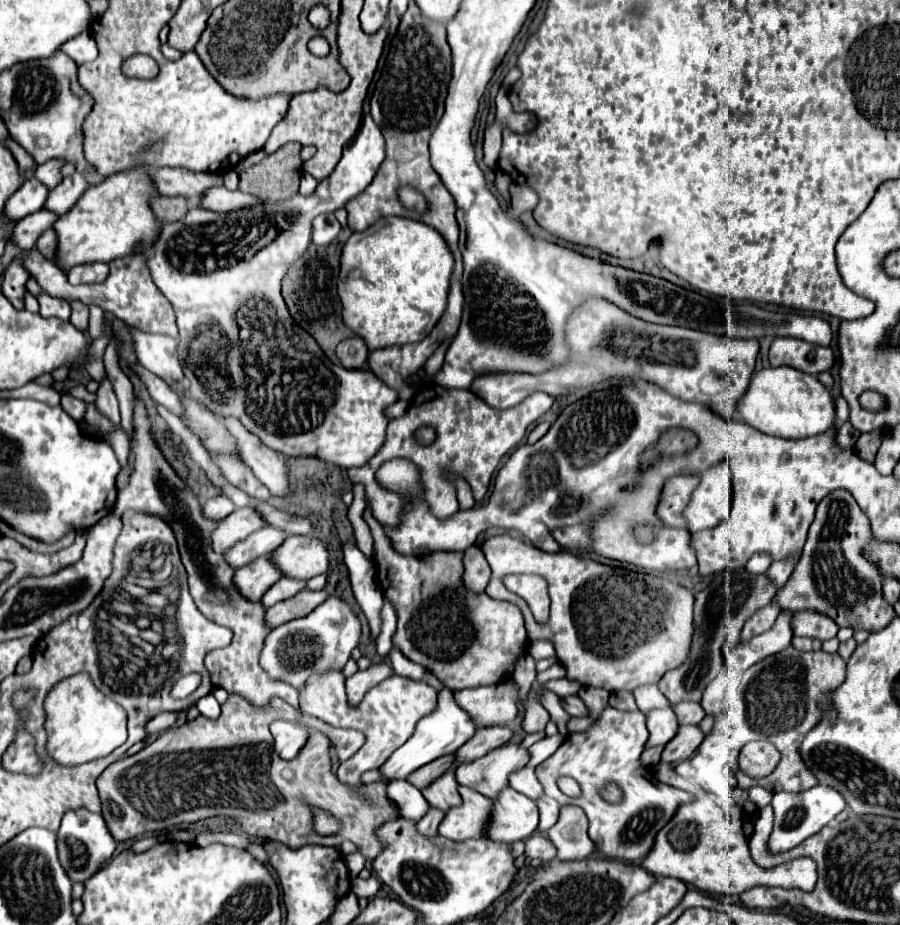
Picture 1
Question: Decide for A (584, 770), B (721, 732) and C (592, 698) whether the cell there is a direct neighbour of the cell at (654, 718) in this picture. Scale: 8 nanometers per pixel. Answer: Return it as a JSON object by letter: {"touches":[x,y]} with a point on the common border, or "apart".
{"A":{"touches":[647,729]},"B":"apart","C":"apart"}

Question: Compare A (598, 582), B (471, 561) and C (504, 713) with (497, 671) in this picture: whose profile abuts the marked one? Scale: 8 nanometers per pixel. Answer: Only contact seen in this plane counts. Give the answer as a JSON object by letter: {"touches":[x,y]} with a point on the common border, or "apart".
{"A":{"touches":[513,604]},"B":{"touches":[463,577]},"C":{"touches":[482,686]}}

